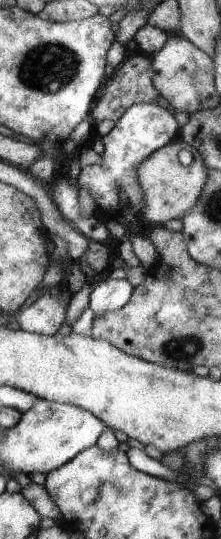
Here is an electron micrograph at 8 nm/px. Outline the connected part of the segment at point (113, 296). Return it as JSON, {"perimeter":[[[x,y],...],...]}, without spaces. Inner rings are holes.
{"perimeter":[[[125,279],[95,282],[89,294],[89,307],[95,314],[118,310],[129,301],[132,287]]]}

